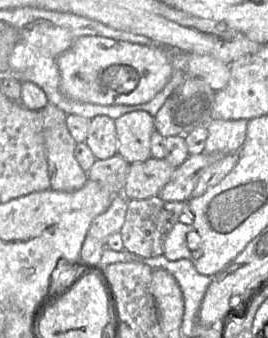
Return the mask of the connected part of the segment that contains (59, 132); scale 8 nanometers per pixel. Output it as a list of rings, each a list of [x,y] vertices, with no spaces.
[[[65,122],[44,132],[50,189],[74,192],[86,183],[87,172],[78,164],[74,149],[77,142]]]

